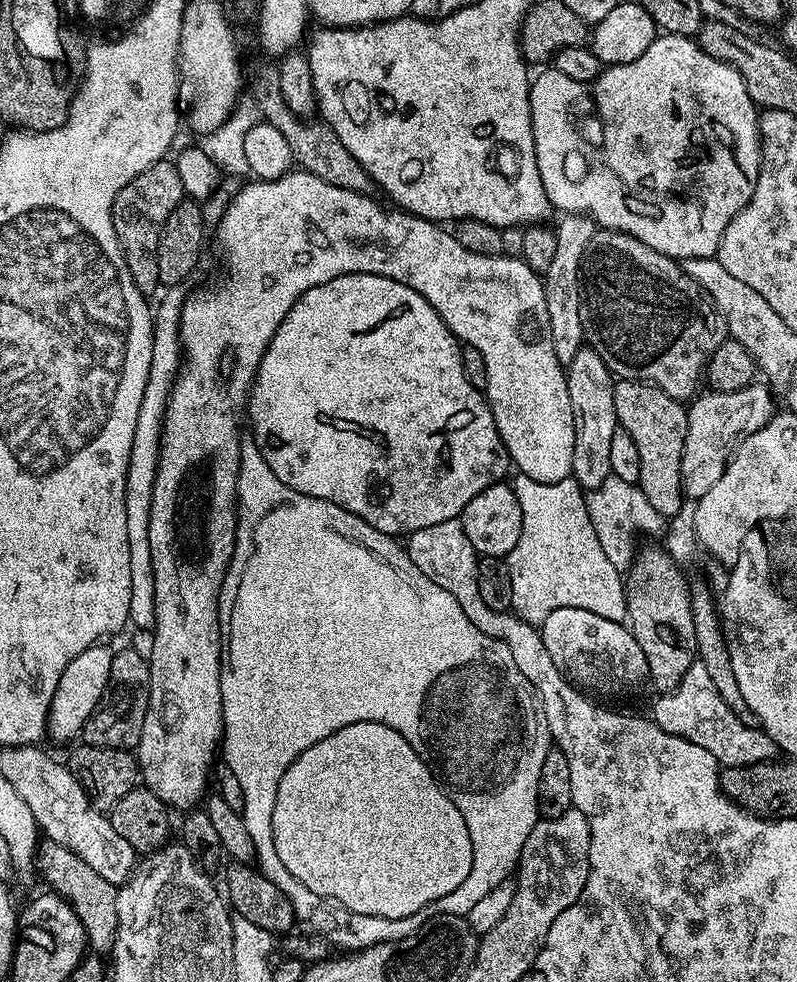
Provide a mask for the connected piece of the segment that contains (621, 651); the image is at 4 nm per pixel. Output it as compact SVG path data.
M559 608L545 618L539 629L550 658L554 658L554 666L581 690L612 696L648 680L646 654L642 654L642 646L638 646L631 627L621 622L610 622L610 618L602 618L590 610Z

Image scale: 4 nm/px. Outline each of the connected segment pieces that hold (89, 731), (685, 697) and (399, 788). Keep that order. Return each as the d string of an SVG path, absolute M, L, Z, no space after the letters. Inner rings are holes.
M132 648L117 651L110 662L110 678L106 690L82 733L83 743L103 748L122 748L134 750L142 738L142 722L146 722L146 710L150 702L150 666L149 657Z
M695 663L682 674L682 682L672 692L655 697L650 719L666 734L674 734L694 742L694 746L702 746L702 750L710 750L714 758L724 768L746 766L747 764L763 764L777 755L778 749L774 741L759 726L746 726L738 714L726 702L722 702L722 694L718 694L718 686L706 674L706 666Z
M358 722L330 734L330 738L322 738L310 750L304 753L290 765L282 774L282 782L278 782L278 798L274 802L274 850L278 850L278 858L282 858L282 866L307 886L314 894L325 896L328 900L337 900L342 906L354 910L358 914L374 914L382 918L406 918L427 904L446 898L450 890L458 890L462 882L466 882L466 874L470 874L472 865L472 847L470 846L470 830L466 830L466 818L454 806L454 802L444 791L436 773L428 764L398 734L398 730L390 730L390 726L378 722Z

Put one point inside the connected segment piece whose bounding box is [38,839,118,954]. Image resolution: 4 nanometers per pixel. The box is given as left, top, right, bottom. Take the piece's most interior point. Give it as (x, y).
(94, 900)

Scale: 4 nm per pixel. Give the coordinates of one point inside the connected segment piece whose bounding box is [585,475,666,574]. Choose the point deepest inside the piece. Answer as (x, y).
(618, 510)

